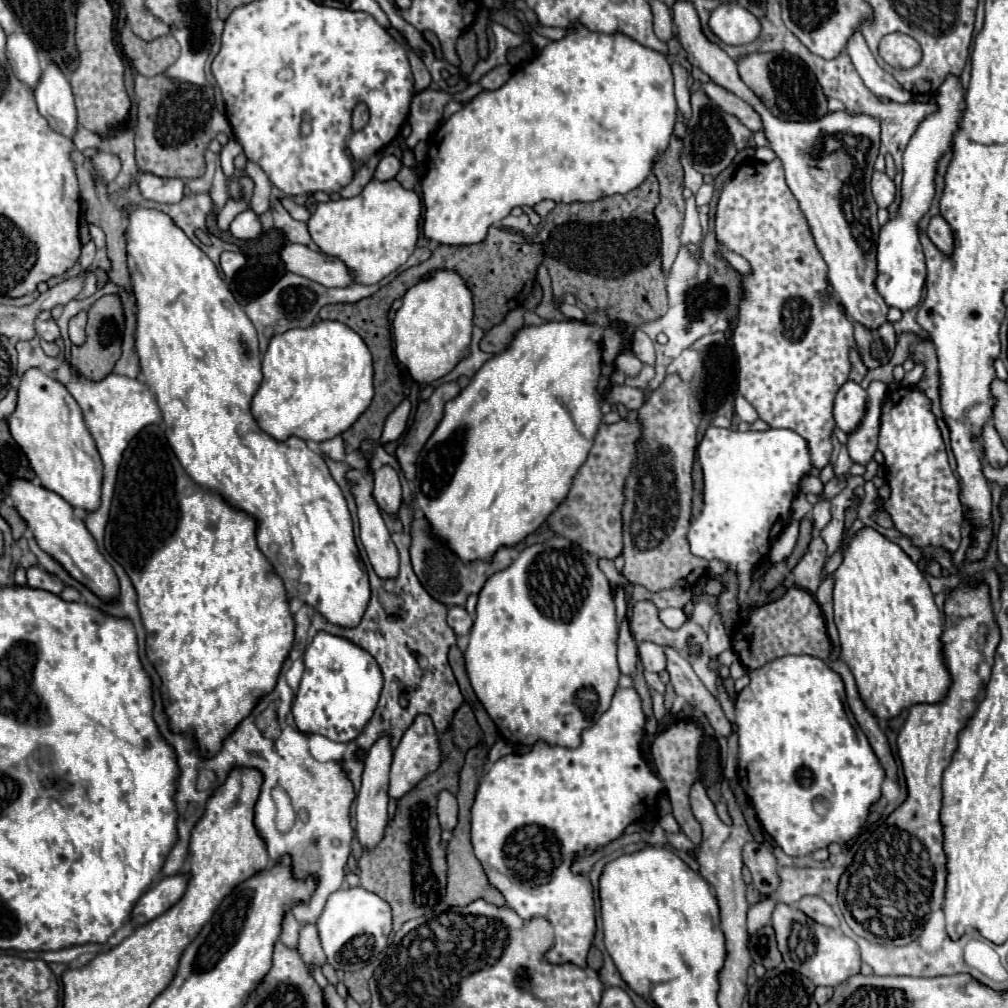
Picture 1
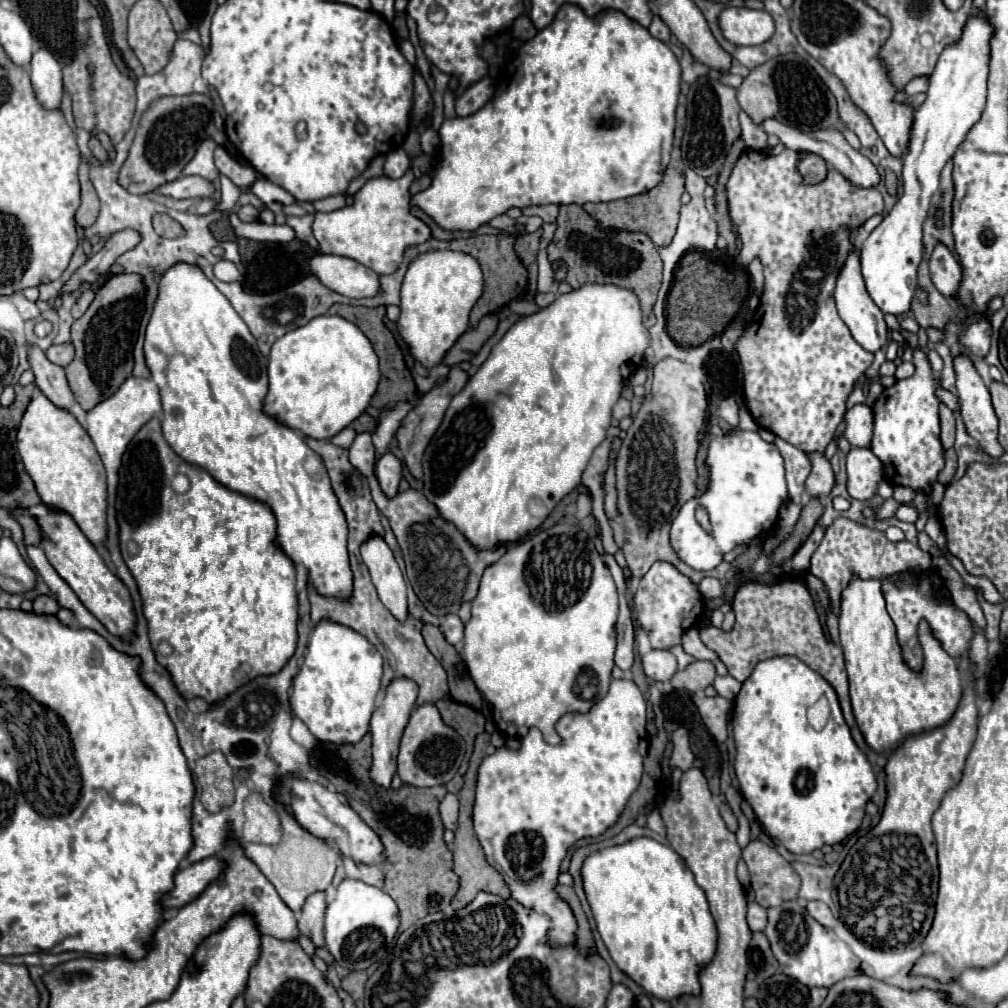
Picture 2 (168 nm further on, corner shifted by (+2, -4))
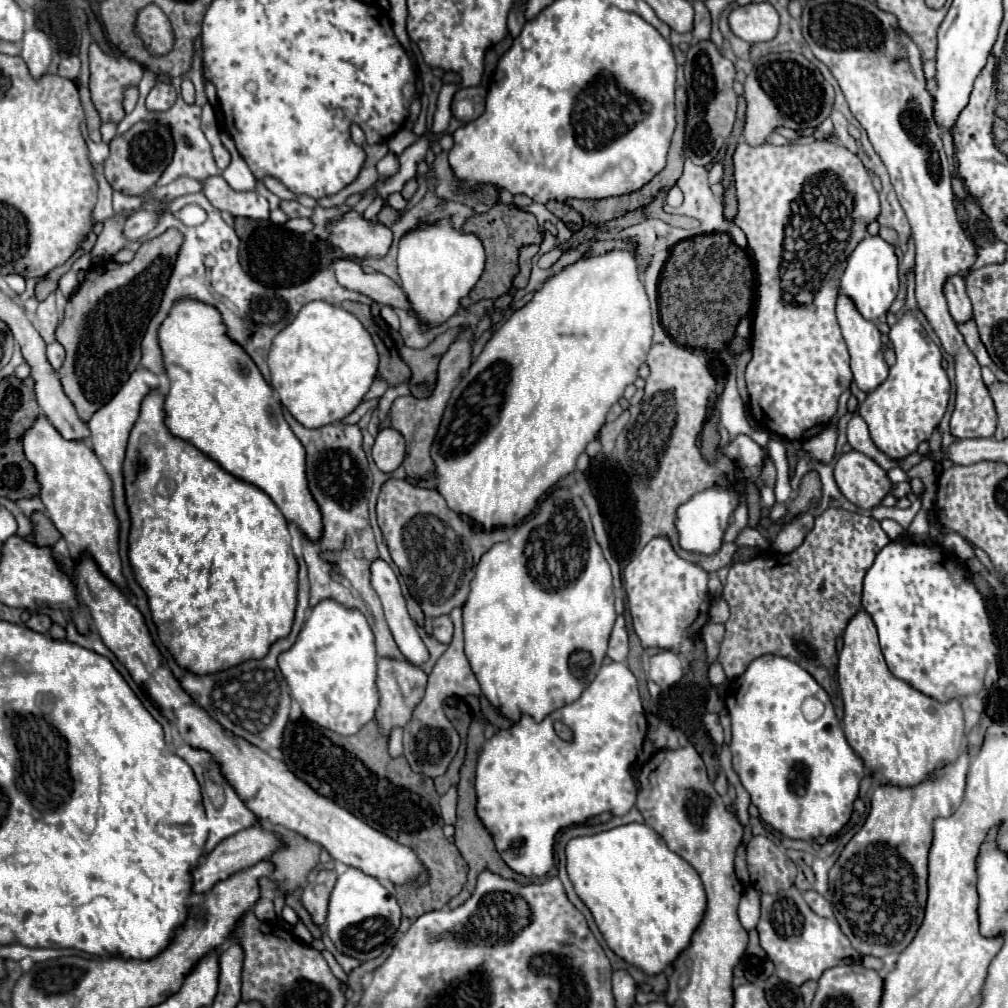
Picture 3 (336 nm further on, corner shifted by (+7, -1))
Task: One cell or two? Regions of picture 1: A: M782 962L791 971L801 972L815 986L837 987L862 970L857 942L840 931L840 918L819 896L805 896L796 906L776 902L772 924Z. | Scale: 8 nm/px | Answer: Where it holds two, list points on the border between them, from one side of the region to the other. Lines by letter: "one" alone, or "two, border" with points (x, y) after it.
A: two, border (797, 905), (799, 909), (814, 921), (838, 929)

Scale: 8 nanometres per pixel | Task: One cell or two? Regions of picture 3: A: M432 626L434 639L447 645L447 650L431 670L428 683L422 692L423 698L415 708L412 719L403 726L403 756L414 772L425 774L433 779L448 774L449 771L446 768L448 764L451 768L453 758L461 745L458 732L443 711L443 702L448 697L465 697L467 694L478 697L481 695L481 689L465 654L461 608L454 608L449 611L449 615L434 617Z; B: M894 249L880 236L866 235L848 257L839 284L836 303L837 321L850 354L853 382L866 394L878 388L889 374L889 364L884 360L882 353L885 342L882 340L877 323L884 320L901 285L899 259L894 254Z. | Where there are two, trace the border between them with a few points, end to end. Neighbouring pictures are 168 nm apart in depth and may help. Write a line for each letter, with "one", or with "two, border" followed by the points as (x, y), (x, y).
A: two, border (449, 614), (452, 623), (452, 637), (448, 645)
B: two, border (839, 295), (845, 295), (863, 318), (876, 323)

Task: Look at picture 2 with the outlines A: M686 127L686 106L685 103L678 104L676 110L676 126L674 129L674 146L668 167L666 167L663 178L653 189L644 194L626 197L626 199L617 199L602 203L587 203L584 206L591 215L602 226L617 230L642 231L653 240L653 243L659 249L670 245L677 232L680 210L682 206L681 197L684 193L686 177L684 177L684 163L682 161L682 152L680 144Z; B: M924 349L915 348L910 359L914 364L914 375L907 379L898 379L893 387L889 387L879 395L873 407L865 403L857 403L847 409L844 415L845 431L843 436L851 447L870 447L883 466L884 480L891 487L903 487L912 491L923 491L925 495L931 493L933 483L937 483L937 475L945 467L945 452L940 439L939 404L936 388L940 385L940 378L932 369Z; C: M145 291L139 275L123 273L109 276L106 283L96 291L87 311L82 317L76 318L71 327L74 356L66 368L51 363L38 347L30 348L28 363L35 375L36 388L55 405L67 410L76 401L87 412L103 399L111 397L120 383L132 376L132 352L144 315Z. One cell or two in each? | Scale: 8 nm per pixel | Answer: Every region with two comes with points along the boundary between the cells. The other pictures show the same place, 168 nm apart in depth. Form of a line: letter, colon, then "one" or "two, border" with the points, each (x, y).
A: one
B: two, border (872, 407), (873, 429), (870, 446)
C: two, border (66, 368), (65, 377), (67, 385), (75, 400)

